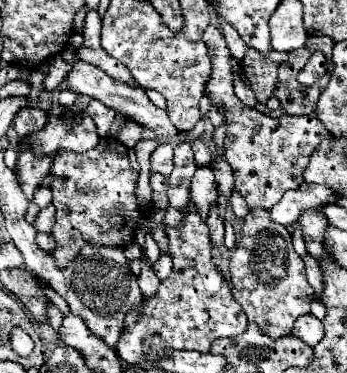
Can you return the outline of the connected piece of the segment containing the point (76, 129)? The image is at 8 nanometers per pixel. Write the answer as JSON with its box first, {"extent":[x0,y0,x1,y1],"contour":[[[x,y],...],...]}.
{"extent":[20,104,98,158],"contour":[[[52,104],[52,108],[48,110],[48,122],[44,128],[40,128],[38,132],[30,132],[22,142],[20,142],[20,152],[30,150],[32,154],[36,154],[34,158],[44,158],[44,156],[52,156],[58,150],[72,150],[72,152],[86,152],[90,148],[94,148],[98,144],[98,134],[94,130],[94,120],[80,110],[78,106],[62,106],[62,104]]]}

